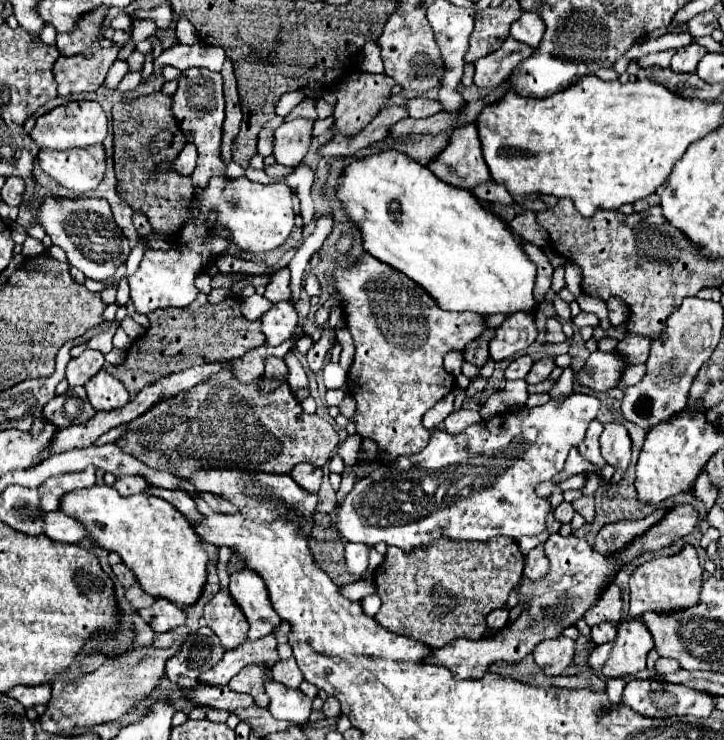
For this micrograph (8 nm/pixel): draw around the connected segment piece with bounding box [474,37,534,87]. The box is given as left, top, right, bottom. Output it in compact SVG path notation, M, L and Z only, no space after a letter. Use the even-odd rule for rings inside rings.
M508 37L502 45L502 49L478 59L474 63L474 85L476 87L496 87L502 81L506 81L512 73L512 69L524 61L526 57L530 57L534 53L532 47L514 41L512 37Z

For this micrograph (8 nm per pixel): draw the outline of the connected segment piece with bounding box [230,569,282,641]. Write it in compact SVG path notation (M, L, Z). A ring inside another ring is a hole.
M240 569L230 577L230 595L240 605L250 623L250 641L262 639L270 635L276 627L280 627L282 619L274 613L264 583L258 581L258 575L250 569Z

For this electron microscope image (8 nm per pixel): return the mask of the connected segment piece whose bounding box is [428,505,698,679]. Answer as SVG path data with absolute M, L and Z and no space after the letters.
M682 505L666 513L656 525L652 525L644 535L638 535L632 539L632 543L616 553L600 555L592 545L588 545L584 539L578 539L574 535L562 537L560 533L554 533L544 543L544 555L550 561L548 573L540 581L530 581L528 577L522 577L522 583L518 587L518 603L522 605L520 617L510 619L506 627L490 637L482 637L478 641L470 639L456 639L448 643L442 649L432 649L432 655L428 657L428 663L438 663L448 667L454 677L458 679L478 679L484 677L490 665L504 661L504 663L518 663L526 655L534 651L534 647L544 639L556 639L562 635L562 631L574 623L578 623L584 613L594 607L598 597L604 589L614 581L616 573L642 553L654 553L660 551L674 541L682 539L684 535L692 533L698 527L698 513L692 505Z

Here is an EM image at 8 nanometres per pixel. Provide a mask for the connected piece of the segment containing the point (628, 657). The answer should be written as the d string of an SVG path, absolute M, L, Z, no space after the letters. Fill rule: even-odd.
M622 621L618 637L610 643L596 645L586 663L600 677L634 675L646 669L646 655L652 647L654 639L642 621Z

